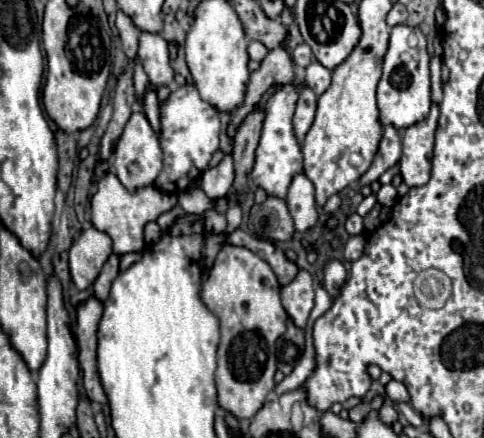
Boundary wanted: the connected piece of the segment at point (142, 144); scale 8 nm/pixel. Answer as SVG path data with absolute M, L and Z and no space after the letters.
M134 112L116 144L116 150L114 150L114 170L116 170L116 176L120 178L120 182L130 190L134 192L136 188L142 188L142 186L150 186L156 176L160 174L160 168L162 168L162 150L160 150L160 142L148 122L148 118L144 116L144 112Z

